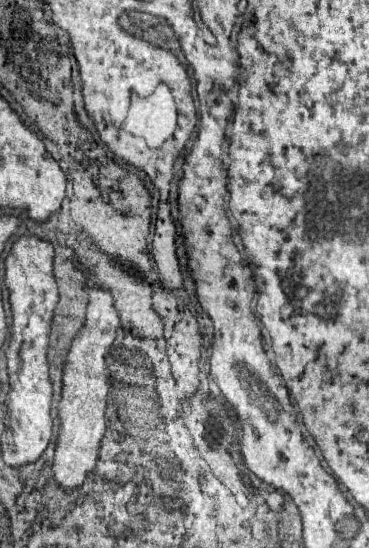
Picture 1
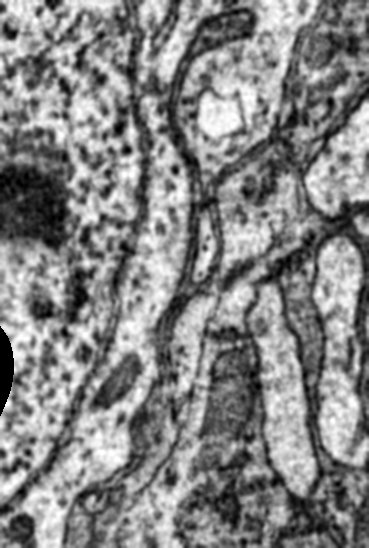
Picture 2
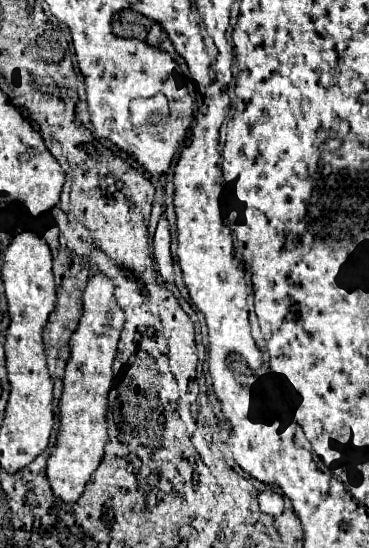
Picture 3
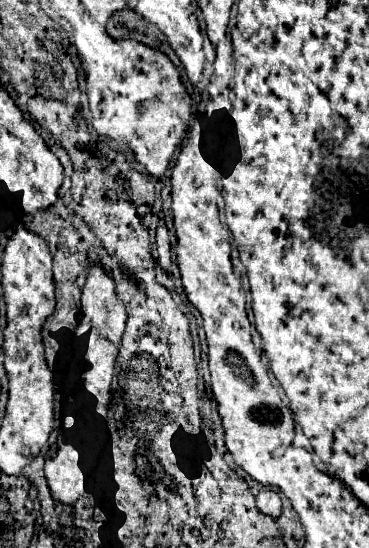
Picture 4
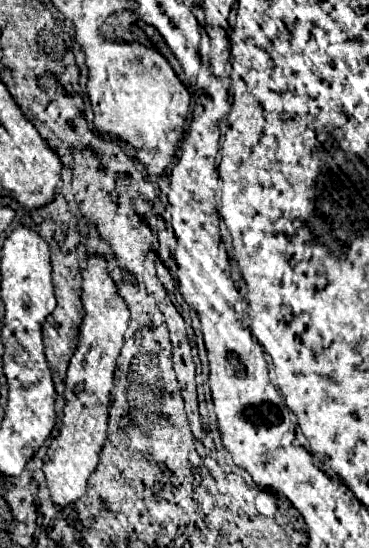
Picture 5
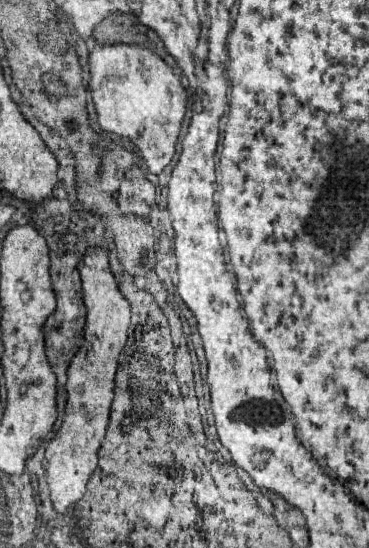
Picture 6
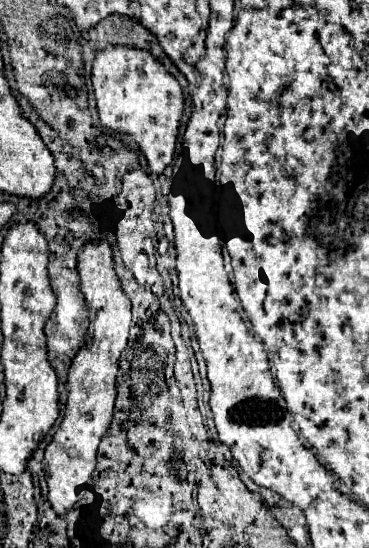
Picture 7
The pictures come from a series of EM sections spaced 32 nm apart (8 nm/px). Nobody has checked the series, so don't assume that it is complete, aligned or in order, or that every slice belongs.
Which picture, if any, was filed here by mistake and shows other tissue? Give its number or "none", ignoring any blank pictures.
none

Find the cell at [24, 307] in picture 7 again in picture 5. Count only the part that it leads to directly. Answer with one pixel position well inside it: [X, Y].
[27, 292]

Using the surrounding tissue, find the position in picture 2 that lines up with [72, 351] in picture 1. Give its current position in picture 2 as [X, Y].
[296, 351]

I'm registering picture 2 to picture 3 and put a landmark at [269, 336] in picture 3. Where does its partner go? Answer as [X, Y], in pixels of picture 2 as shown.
[99, 336]

